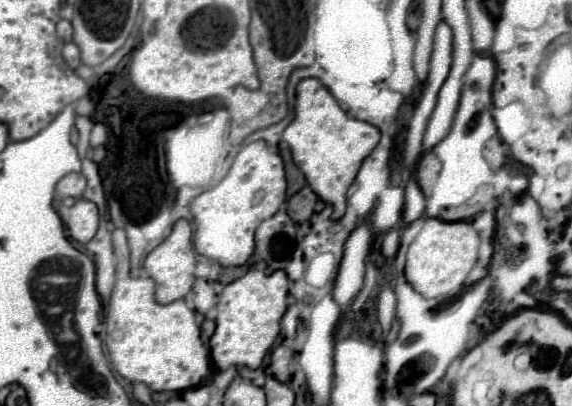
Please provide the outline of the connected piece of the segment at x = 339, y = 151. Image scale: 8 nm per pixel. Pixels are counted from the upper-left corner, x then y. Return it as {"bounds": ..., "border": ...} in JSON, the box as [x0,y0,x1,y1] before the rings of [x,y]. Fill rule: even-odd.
{"bounds":[282,79,380,219],"border":[[[302,79],[296,87],[296,117],[284,129],[282,139],[290,145],[296,167],[304,173],[312,191],[334,205],[334,219],[344,213],[346,191],[352,185],[362,161],[380,141],[378,127],[346,115],[338,101],[318,79]]]}

